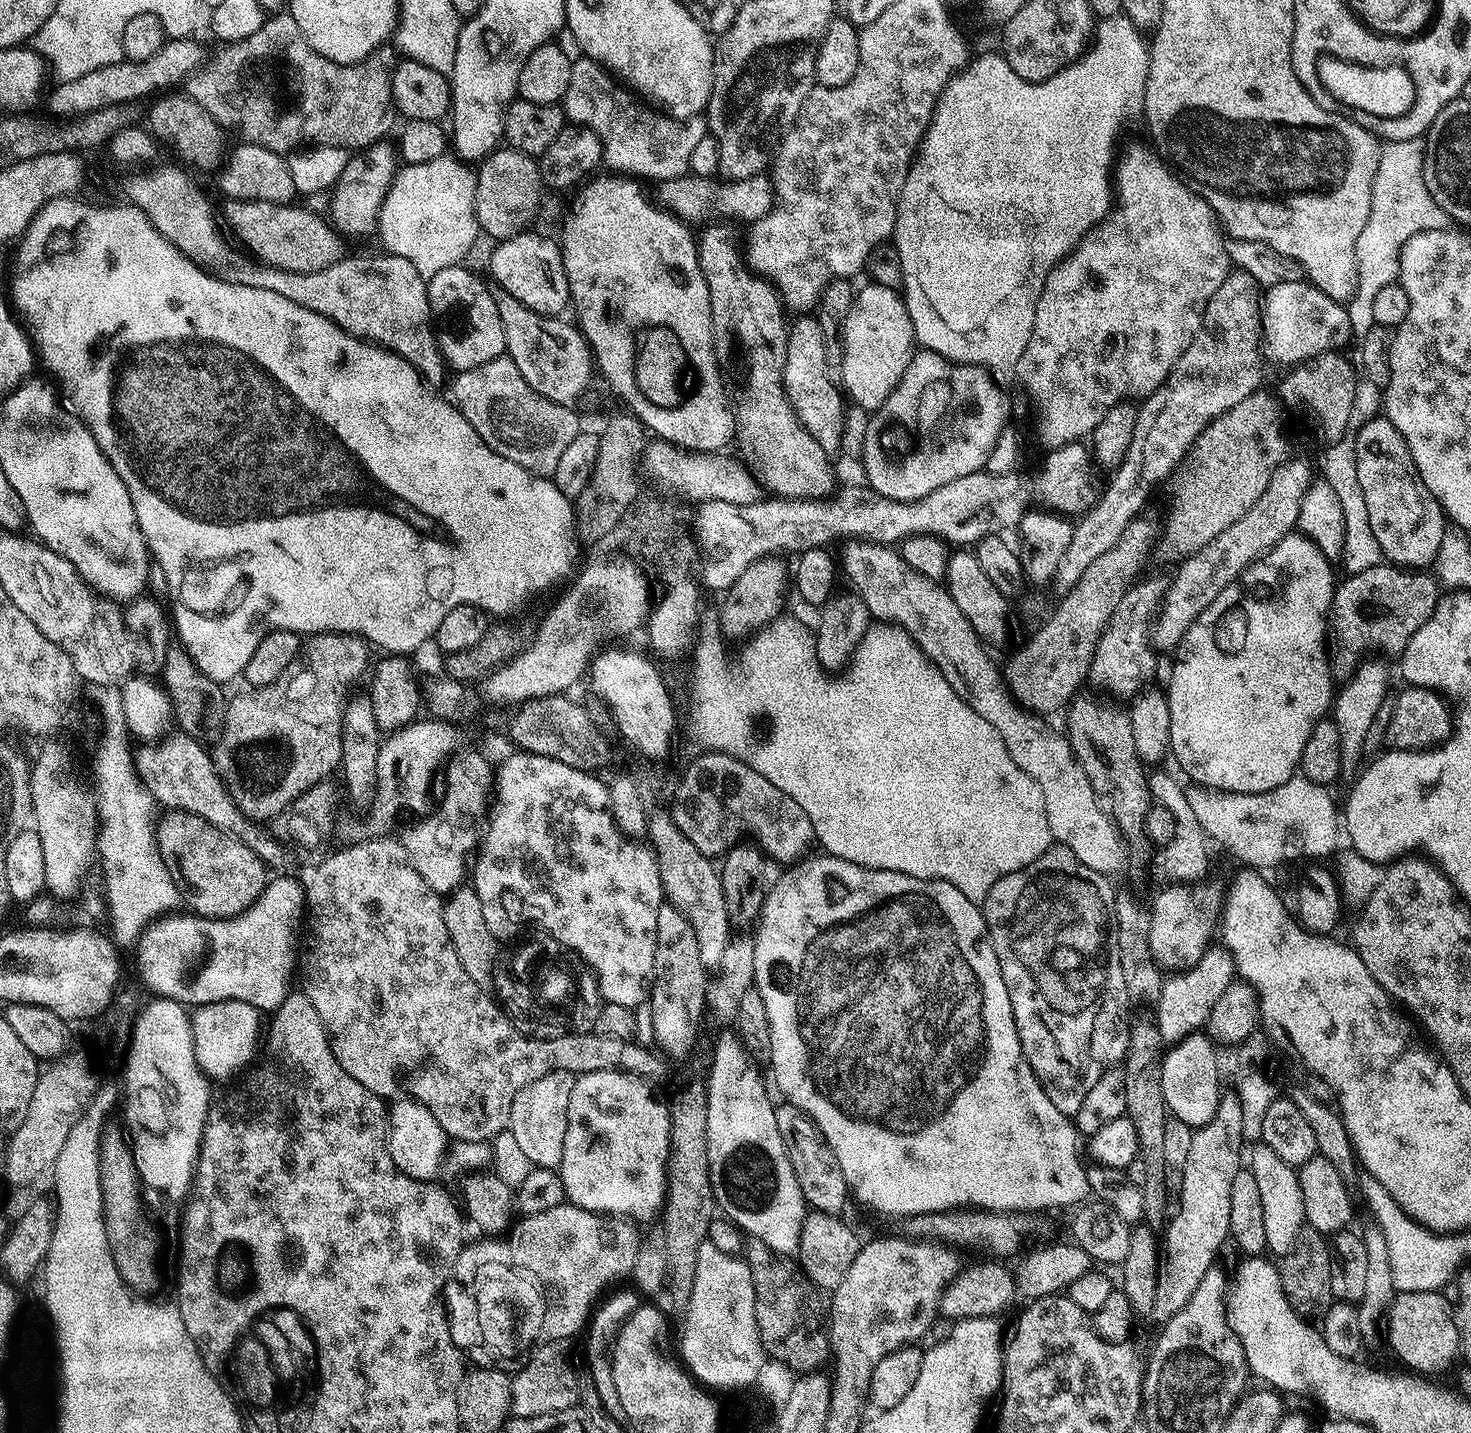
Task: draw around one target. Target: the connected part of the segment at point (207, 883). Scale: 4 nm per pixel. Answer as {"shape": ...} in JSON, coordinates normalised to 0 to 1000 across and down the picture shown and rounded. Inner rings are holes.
{"shape":[[[119,565],[114,567],[114,570],[107,575],[107,588],[109,595],[111,597],[113,604],[116,607],[118,614],[122,618],[122,625],[126,629],[131,637],[143,642],[154,642],[168,636],[172,630],[179,623],[181,616],[181,604],[177,598],[173,596],[160,585],[160,583],[143,576],[137,571],[135,571],[128,567],[120,567]]]}

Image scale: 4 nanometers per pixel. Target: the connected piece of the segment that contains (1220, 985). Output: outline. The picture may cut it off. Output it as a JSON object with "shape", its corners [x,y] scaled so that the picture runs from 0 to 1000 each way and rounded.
{"shape":[[[823,660],[812,675],[800,678],[795,680],[797,681],[795,684],[793,682],[789,686],[785,696],[785,711],[792,729],[796,730],[800,726],[818,718],[821,715],[823,705],[825,705],[825,699],[828,699],[828,696],[831,696],[831,694],[839,686],[841,677],[838,666],[832,660],[827,661]]]}

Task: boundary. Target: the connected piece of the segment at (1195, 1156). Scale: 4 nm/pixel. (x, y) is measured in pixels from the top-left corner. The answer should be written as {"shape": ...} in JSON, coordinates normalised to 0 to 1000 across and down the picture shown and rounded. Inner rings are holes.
{"shape":[[[832,761],[829,763],[828,775],[825,775],[825,780],[823,783],[815,785],[810,791],[809,797],[809,805],[806,805],[802,821],[802,841],[799,846],[796,846],[793,852],[794,860],[790,863],[790,879],[788,880],[788,888],[787,889],[787,904],[784,907],[782,920],[787,921],[787,925],[793,924],[809,906],[812,906],[812,900],[814,900],[814,895],[820,892],[820,886],[823,886],[827,881],[827,873],[831,870],[832,865],[835,865],[836,858],[836,830],[839,826],[839,819],[844,814],[843,809],[843,801],[846,800],[844,793],[844,769],[840,761]]]}

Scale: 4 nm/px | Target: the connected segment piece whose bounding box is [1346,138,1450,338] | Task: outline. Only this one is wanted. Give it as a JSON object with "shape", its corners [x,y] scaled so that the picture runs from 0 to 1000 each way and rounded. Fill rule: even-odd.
{"shape":[[[944,98],[939,103],[937,110],[937,121],[934,121],[933,130],[933,140],[931,141],[931,152],[929,152],[929,158],[926,158],[926,163],[923,163],[922,172],[922,185],[923,186],[923,200],[920,205],[915,211],[918,227],[920,235],[924,236],[934,227],[934,208],[939,203],[939,200],[950,197],[952,191],[952,174],[955,169],[961,166],[963,163],[984,160],[986,151],[982,149],[978,141],[972,135],[968,124],[968,98],[962,98]]]}

